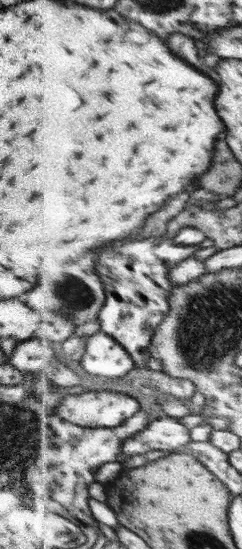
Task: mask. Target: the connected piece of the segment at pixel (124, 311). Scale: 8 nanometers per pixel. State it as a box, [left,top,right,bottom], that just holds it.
[96,235,201,368]

